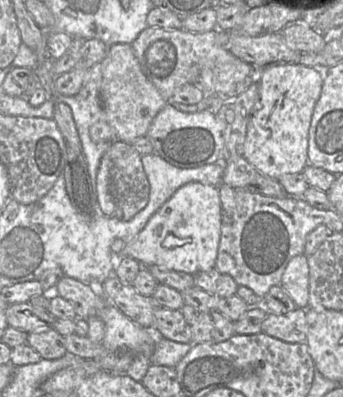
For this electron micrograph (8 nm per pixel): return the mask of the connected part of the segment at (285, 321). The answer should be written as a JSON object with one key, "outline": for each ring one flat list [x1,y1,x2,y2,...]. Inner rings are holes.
{"outline":[[305,309,275,315,268,313,262,324,262,332,287,343,306,343,307,318]]}

